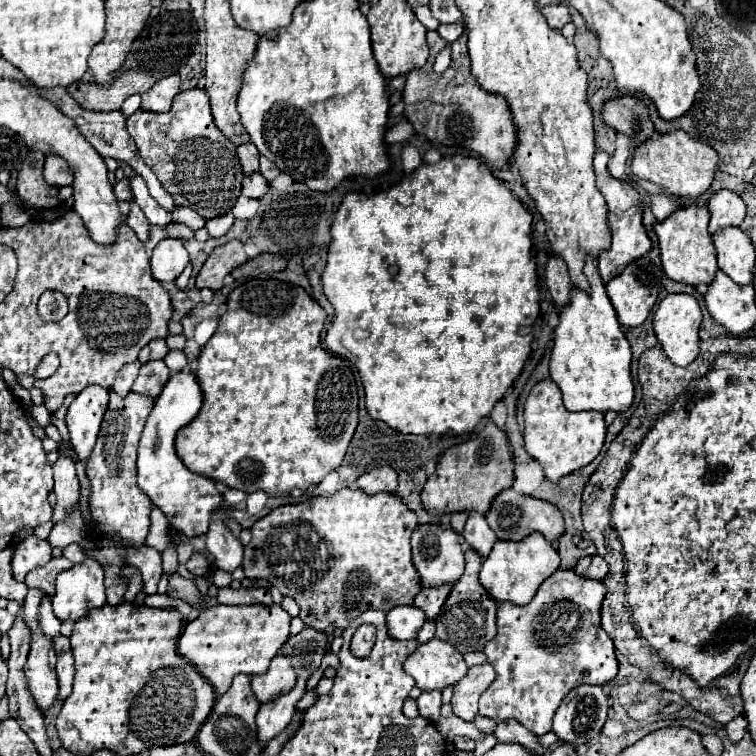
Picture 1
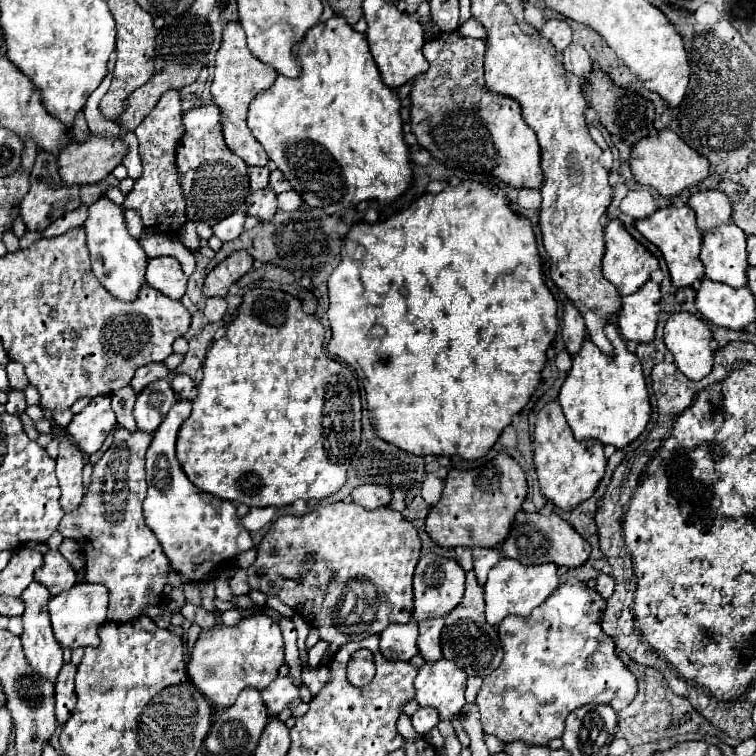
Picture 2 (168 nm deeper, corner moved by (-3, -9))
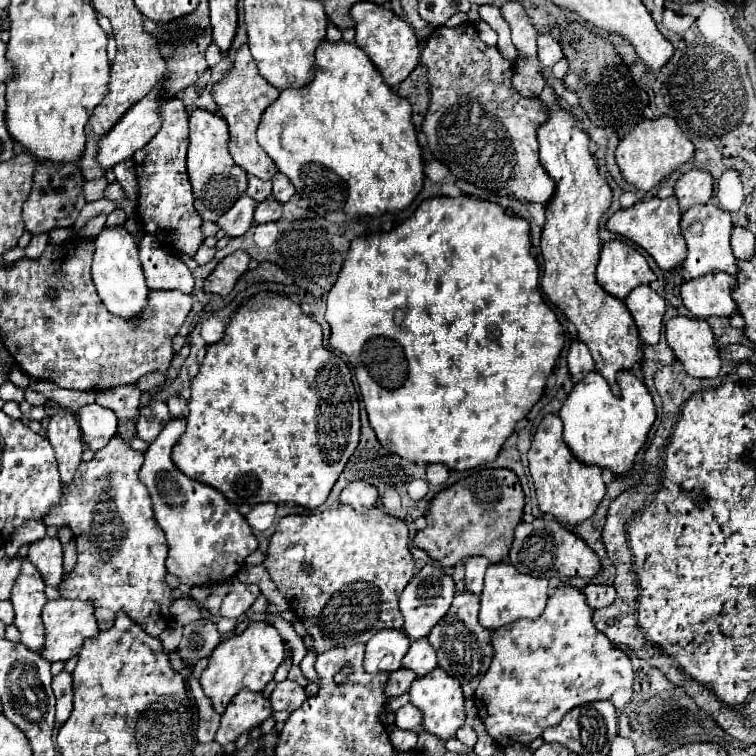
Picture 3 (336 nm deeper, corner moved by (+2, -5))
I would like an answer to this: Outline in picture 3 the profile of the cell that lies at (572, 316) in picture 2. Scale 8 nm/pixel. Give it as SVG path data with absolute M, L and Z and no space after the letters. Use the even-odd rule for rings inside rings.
M572 340L570 352L568 352L568 368L574 382L580 382L580 378L594 370L594 360L588 352L588 348L580 340Z

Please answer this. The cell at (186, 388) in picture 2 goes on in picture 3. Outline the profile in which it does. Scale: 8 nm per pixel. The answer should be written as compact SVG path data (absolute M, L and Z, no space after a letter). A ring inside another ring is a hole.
M180 396L170 398L168 400L168 408L170 408L170 416L172 418L184 418L188 414L188 404Z

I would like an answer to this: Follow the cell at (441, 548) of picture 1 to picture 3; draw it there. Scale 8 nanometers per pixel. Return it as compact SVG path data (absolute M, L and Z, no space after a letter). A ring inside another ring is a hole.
M426 564L410 580L410 584L404 588L404 592L400 596L400 612L404 616L404 628L402 628L402 632L412 642L416 642L420 638L426 638L430 634L432 626L436 626L436 622L448 612L448 608L452 604L452 598L454 598L454 580L448 578L440 566Z

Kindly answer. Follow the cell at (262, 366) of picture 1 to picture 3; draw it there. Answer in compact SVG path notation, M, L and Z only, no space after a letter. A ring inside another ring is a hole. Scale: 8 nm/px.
M260 292L256 294L250 302L246 302L230 320L224 338L212 346L208 346L206 350L206 358L200 366L198 376L192 380L192 398L190 398L190 414L186 418L186 432L184 436L178 440L176 448L172 450L172 462L176 464L178 470L182 470L188 478L204 482L208 486L214 486L216 490L220 490L228 502L232 504L260 504L260 502L274 502L274 504L282 504L282 502L294 502L298 506L304 508L318 508L320 504L326 502L334 482L338 480L338 476L342 474L348 458L352 456L352 452L358 446L358 438L360 438L360 410L358 410L358 396L352 384L352 376L350 370L346 366L346 362L334 354L328 352L322 344L322 328L318 322L314 322L310 316L302 314L300 306L294 304L290 298L286 296L272 296L270 292Z

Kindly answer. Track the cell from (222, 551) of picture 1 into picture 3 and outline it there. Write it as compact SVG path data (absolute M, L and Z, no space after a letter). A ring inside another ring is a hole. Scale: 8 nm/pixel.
M238 580L228 582L228 596L222 602L220 614L226 618L238 618L250 610L250 606L256 602L260 596L260 588L254 584L242 584Z

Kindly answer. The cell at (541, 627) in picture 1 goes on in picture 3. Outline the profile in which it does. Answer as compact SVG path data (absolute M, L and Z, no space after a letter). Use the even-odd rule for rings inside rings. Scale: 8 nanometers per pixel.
M562 586L554 596L548 598L546 610L538 620L518 620L492 632L494 658L488 672L480 680L474 704L486 726L486 732L498 746L528 746L532 740L542 736L548 726L560 724L564 714L572 708L594 700L608 700L618 688L632 688L634 672L628 654L616 648L600 630L594 628L592 612L594 610L588 608L582 592L572 586Z

